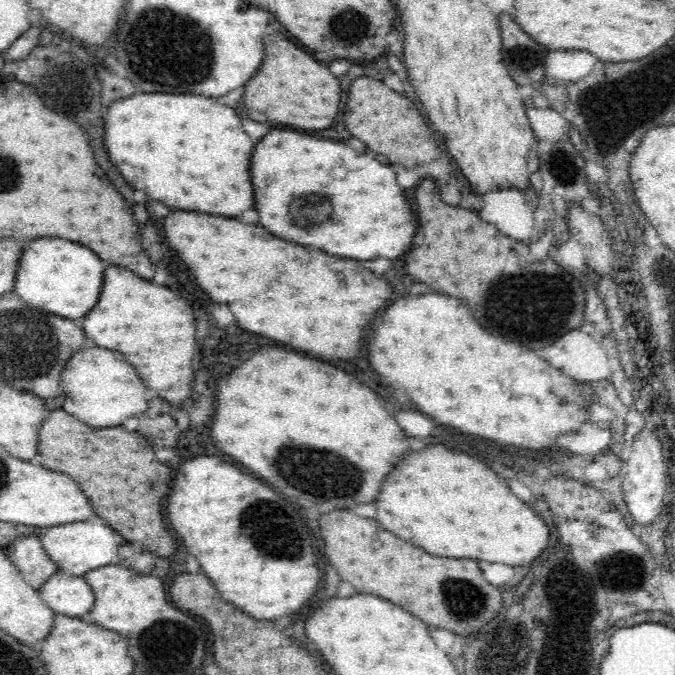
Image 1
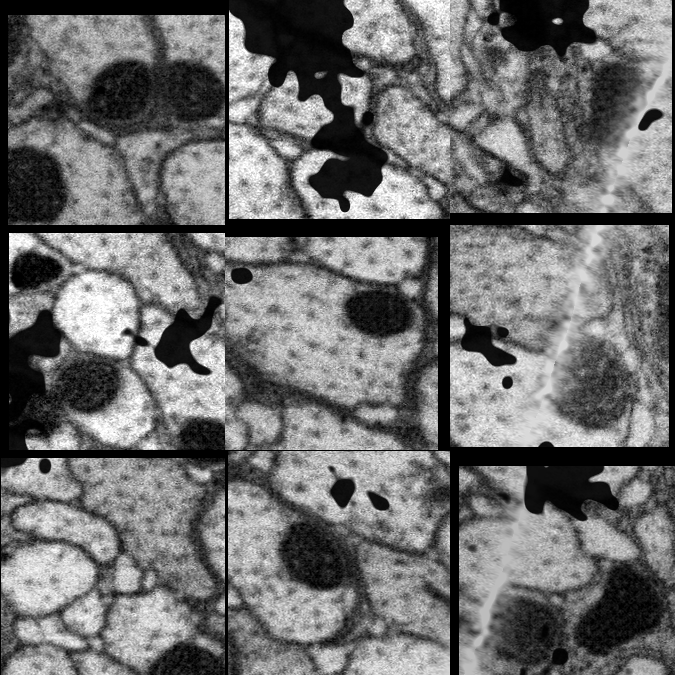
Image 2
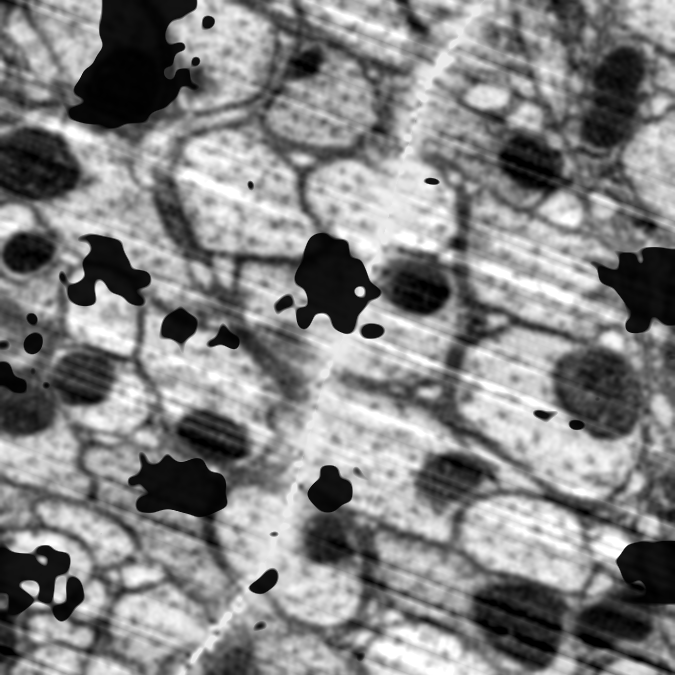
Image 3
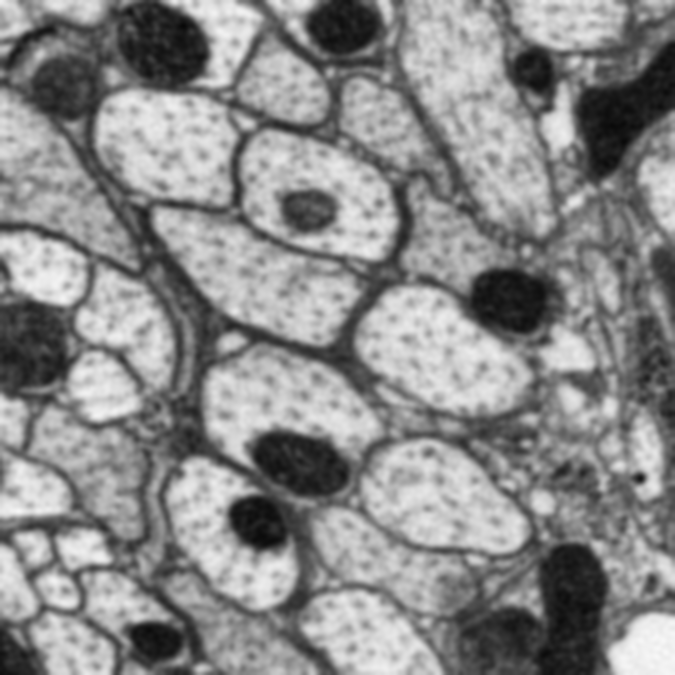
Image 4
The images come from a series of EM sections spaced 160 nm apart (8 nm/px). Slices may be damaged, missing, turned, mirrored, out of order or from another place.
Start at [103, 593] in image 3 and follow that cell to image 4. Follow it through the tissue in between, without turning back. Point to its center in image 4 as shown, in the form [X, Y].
[59, 590]

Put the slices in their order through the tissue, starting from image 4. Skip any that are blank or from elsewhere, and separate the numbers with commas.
4, 1, 2, 3

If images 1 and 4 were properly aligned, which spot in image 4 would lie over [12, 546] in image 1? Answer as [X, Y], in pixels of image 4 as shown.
[12, 546]

